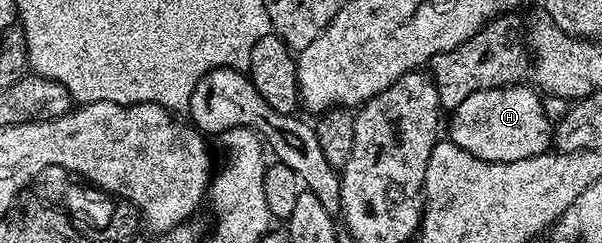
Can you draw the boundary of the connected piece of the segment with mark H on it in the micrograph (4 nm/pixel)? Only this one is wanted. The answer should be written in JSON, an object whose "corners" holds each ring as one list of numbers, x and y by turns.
{"corners":[[523,85,483,89,467,96,450,113,449,140,486,162,509,163,546,153,553,142,553,124,541,106,539,94]]}

